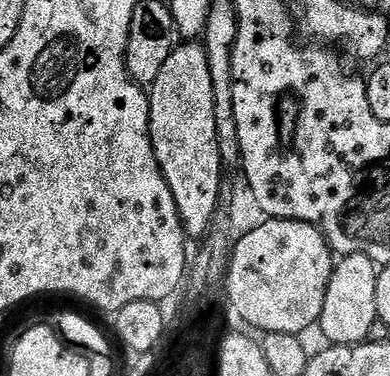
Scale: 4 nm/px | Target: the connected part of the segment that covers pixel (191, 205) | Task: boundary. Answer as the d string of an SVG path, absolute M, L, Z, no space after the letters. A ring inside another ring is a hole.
M186 41L175 46L168 61L164 61L164 69L160 69L160 77L149 84L148 98L154 156L162 176L172 189L182 228L191 240L202 241L212 225L224 182L224 166L216 133L212 73L208 73L205 46L198 41Z

